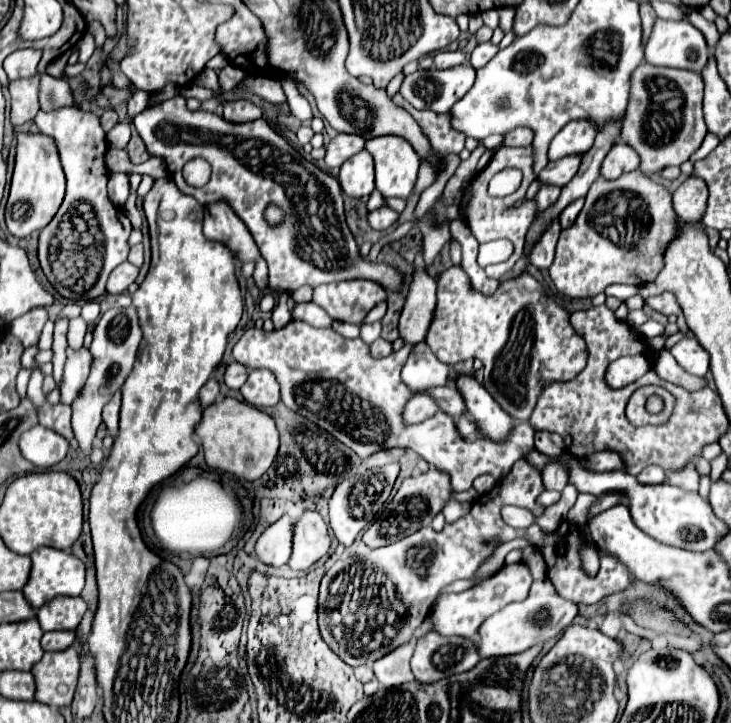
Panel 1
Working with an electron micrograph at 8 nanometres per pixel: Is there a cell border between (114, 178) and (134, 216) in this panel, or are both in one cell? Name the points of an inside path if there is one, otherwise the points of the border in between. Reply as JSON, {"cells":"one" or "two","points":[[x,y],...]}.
{"cells":"two","points":[[124,210],[124,206],[126,205],[126,202],[129,200],[131,191]]}

